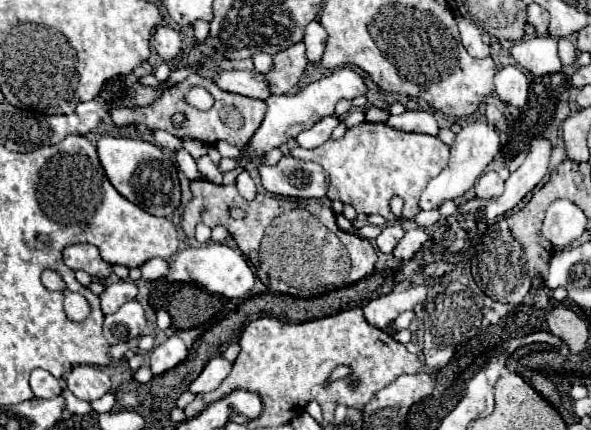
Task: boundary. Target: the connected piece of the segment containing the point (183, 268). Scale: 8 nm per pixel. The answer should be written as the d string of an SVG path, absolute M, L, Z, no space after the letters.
M208 242L204 246L186 248L186 250L178 252L172 258L166 280L168 282L186 282L186 272L190 274L190 280L196 282L198 286L206 288L212 294L220 294L226 298L246 298L256 280L254 272L250 270L248 262L244 260L244 256L240 252L236 252L224 244L216 244L216 242Z

